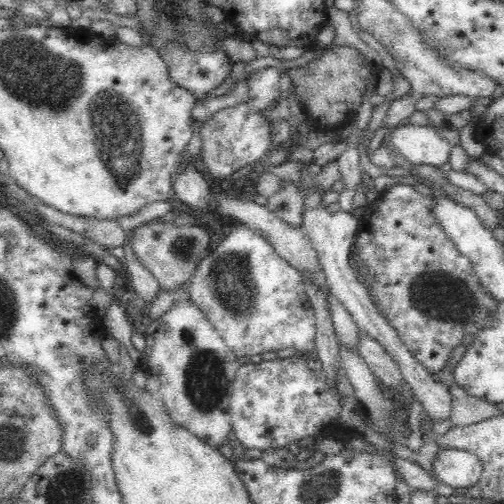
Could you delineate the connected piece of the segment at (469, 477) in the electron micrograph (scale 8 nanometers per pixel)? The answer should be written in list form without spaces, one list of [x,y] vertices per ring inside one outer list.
[[[440,448],[432,464],[435,478],[452,488],[468,488],[480,480],[482,461],[475,455],[454,448]]]

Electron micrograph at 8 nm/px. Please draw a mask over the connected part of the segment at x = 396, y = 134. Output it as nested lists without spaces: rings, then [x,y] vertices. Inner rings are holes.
[[[409,121],[398,125],[388,137],[392,146],[398,148],[400,156],[404,156],[408,162],[447,168],[452,148],[449,135],[436,132],[430,126]]]

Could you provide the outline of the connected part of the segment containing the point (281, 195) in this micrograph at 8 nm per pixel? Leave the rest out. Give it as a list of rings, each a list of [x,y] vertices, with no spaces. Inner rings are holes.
[[[283,182],[283,187],[267,199],[266,207],[284,222],[294,227],[302,228],[304,199],[298,193],[298,185],[291,182]]]

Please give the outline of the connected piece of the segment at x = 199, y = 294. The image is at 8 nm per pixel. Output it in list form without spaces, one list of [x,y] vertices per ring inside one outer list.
[[[246,225],[231,228],[227,236],[198,263],[189,286],[190,300],[204,314],[211,326],[236,356],[254,356],[294,348],[302,356],[315,353],[317,323],[315,311],[308,304],[303,276],[288,264],[261,234]]]

